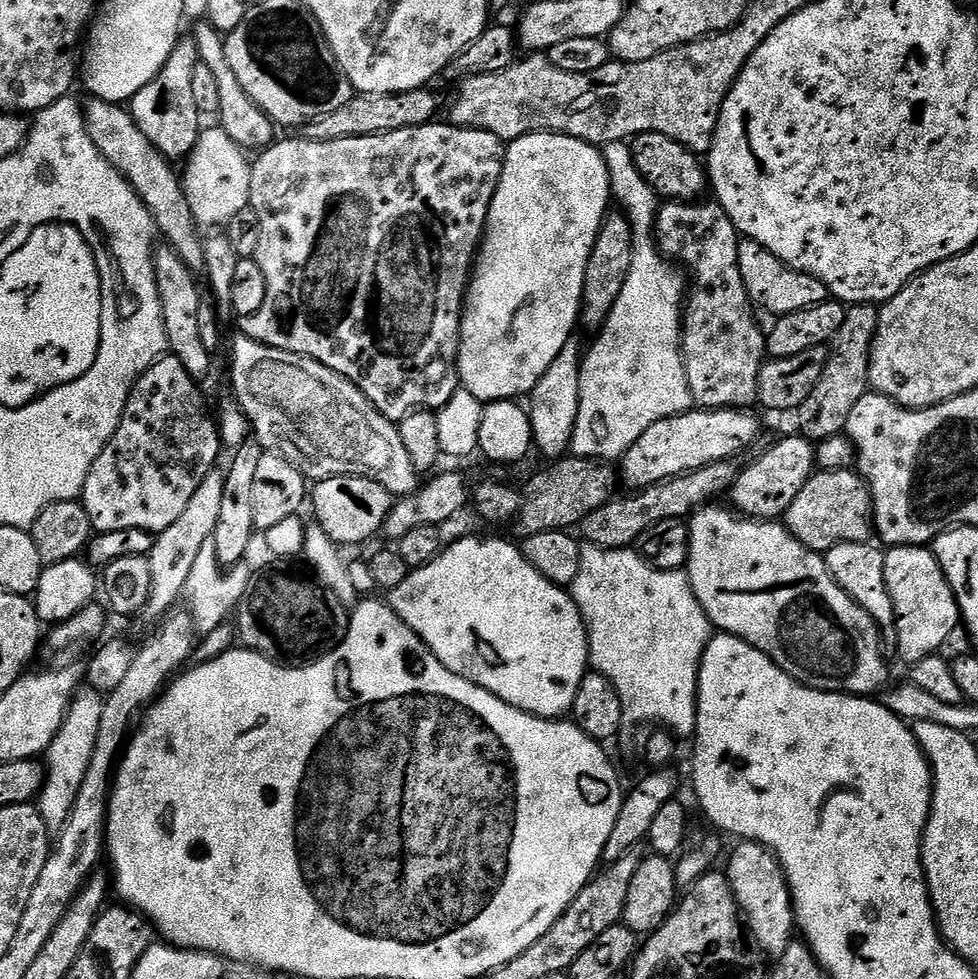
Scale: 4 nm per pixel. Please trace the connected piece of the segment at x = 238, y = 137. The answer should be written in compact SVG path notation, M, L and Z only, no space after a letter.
M201 22L193 32L190 32L190 36L196 42L196 54L199 63L205 64L210 70L214 70L214 74L218 78L219 128L238 147L245 150L251 150L251 148L263 150L270 147L278 136L277 125L273 124L270 117L244 93L238 78L234 78L234 70L230 70L230 62L226 62L225 37L218 30L214 30L212 24L207 22Z

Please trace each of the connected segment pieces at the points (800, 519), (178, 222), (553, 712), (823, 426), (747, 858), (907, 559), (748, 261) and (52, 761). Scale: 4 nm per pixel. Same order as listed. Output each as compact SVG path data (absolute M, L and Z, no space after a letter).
M855 471L813 474L798 498L784 511L782 523L789 534L811 552L825 553L842 542L869 543L874 536L872 495L868 484Z
M89 99L89 104L83 105L84 125L90 134L90 142L118 169L127 180L128 185L139 194L141 200L150 210L152 221L156 223L157 231L166 239L167 247L178 254L178 258L188 268L200 270L204 267L204 240L196 234L198 225L192 218L188 199L184 194L183 183L172 173L173 165L142 134L136 125L131 111L119 104L111 104L105 100Z
M456 540L449 548L447 545L440 555L435 556L426 566L409 571L406 582L387 593L386 603L396 611L398 618L402 618L402 622L406 622L406 626L410 626L410 630L414 630L416 637L436 655L438 662L442 662L442 666L449 668L454 674L466 678L471 684L477 684L479 688L494 694L502 702L528 712L531 716L541 716L543 720L564 718L571 713L578 686L590 668L588 625L585 624L571 595L565 589L550 583L542 574L538 574L538 570L534 570L534 566L526 562L523 551L517 545L515 548L504 540Z
M853 304L845 311L842 326L830 342L826 370L822 370L818 386L814 386L810 398L806 398L798 410L798 432L804 439L819 442L841 435L847 429L850 414L854 414L854 406L858 406L858 402L862 402L862 398L868 395L870 354L879 317L880 308L875 304Z
M740 842L728 860L726 875L732 887L732 893L736 895L736 902L740 906L743 919L746 921L747 931L748 928L752 931L753 942L772 958L779 958L782 954L786 954L786 946L790 946L794 939L796 913L792 910L792 890L788 887L788 879L782 866L776 861L776 855L760 844Z
M909 546L906 548L894 548L889 547L884 552L884 565L886 566L886 586L888 587L888 593L890 594L890 602L894 606L894 614L896 615L896 634L894 637L894 643L896 643L896 652L905 660L908 666L922 662L924 658L930 658L937 655L941 651L940 647L951 638L956 632L956 627L961 627L962 621L960 618L960 607L956 601L956 595L954 590L950 586L950 582L946 578L946 574L942 570L942 566L936 560L936 553L931 547L928 546Z
M744 238L739 241L738 269L741 270L742 282L745 283L749 300L761 313L777 318L794 314L798 310L810 310L819 304L829 303L828 288L818 278L802 274L793 268L787 268L770 250L758 242Z
M87 686L76 691L76 697L62 722L62 730L54 734L54 742L50 742L50 746L44 751L42 763L46 779L44 789L40 791L34 806L40 811L42 822L46 822L49 830L64 828L74 810L74 802L78 802L78 790L82 790L90 758L94 758L94 742L98 742L98 726L102 723L105 699L105 693Z

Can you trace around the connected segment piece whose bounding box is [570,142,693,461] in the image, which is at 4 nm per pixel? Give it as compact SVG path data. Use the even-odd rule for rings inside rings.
M621 142L619 144L605 144L602 148L602 155L604 157L604 162L606 164L606 170L608 171L608 177L610 178L610 186L612 187L612 194L615 200L615 203L620 203L619 207L622 209L623 215L627 216L628 221L630 222L630 226L632 227L632 245L634 246L634 262L630 262L630 274L626 278L626 286L622 286L622 294L618 294L618 302L614 302L614 310L612 311L612 319L605 322L602 331L595 337L596 340L596 352L587 353L586 356L586 366L581 367L580 370L580 401L578 402L578 414L580 415L579 421L574 426L574 434L572 435L572 446L570 449L571 455L573 456L583 456L589 460L599 460L603 461L605 458L612 458L608 456L616 456L615 458L623 457L624 453L630 450L630 446L634 446L634 442L638 442L638 438L642 438L642 434L646 434L646 430L650 430L650 426L654 426L654 422L662 422L666 418L670 418L671 416L679 416L681 412L687 412L689 409L693 407L692 395L690 394L690 386L686 382L686 370L684 369L684 355L680 353L680 330L682 327L682 309L686 303L686 287L684 288L684 282L686 286L686 280L683 276L680 277L681 269L677 267L675 263L669 262L662 255L660 249L657 247L657 238L654 235L654 229L656 226L656 215L658 209L658 197L654 189L647 184L646 181L642 178L640 174L637 172L637 167L633 164L632 158L632 150L631 147L627 143Z

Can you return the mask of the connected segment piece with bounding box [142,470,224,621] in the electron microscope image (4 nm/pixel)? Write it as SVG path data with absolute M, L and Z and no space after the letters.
M213 470L210 474L206 474L206 478L202 478L202 486L194 490L194 495L190 497L186 510L182 510L178 522L174 522L174 526L166 526L166 530L162 530L153 539L152 551L148 556L152 585L150 586L150 598L142 613L143 619L159 621L177 607L176 603L178 605L181 603L186 578L190 578L190 570L194 567L194 561L198 559L202 546L206 546L206 542L212 539L214 530L218 526L223 489L223 471Z

